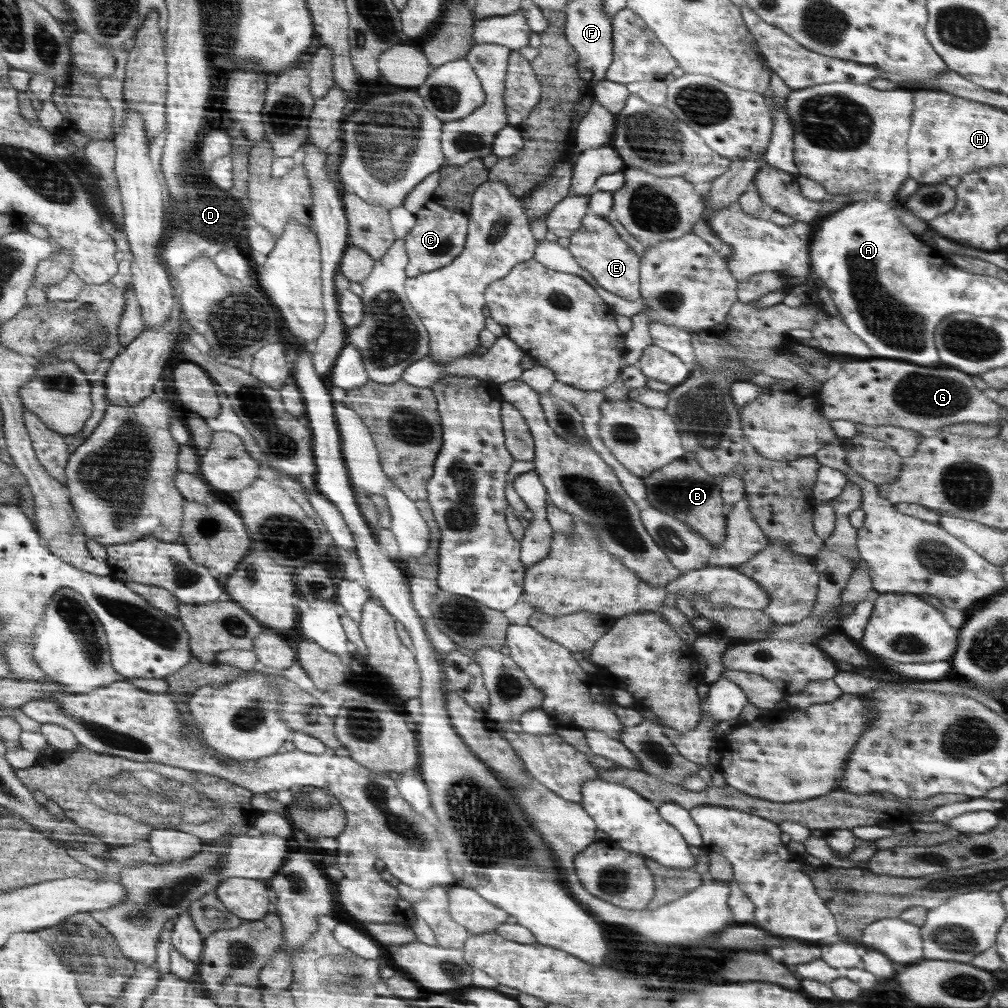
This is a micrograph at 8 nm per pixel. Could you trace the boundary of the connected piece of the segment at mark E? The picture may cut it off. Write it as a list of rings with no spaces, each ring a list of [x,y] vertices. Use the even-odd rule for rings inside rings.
[[[588,212],[582,219],[580,228],[577,228],[569,238],[569,251],[575,256],[578,264],[586,269],[602,288],[626,300],[638,300],[641,297],[641,258],[620,239],[620,235],[611,223],[602,219],[600,215],[592,215]]]

